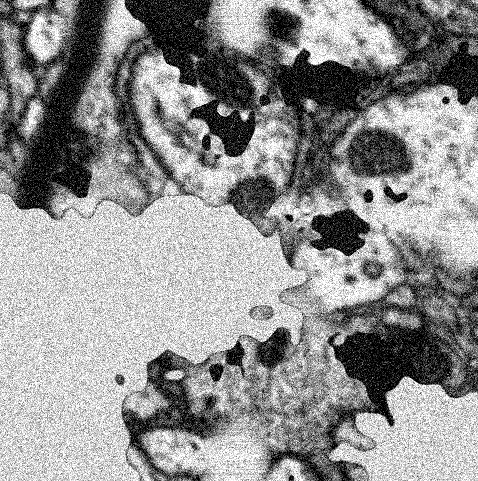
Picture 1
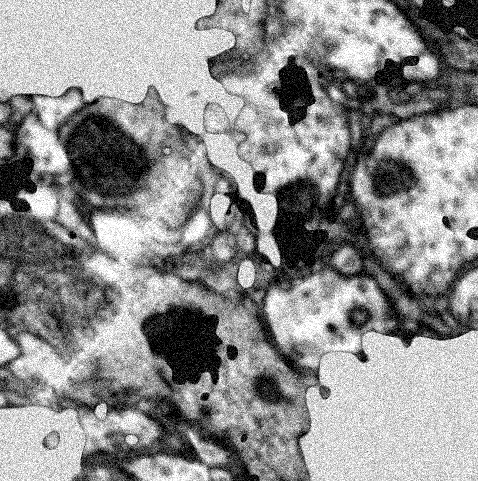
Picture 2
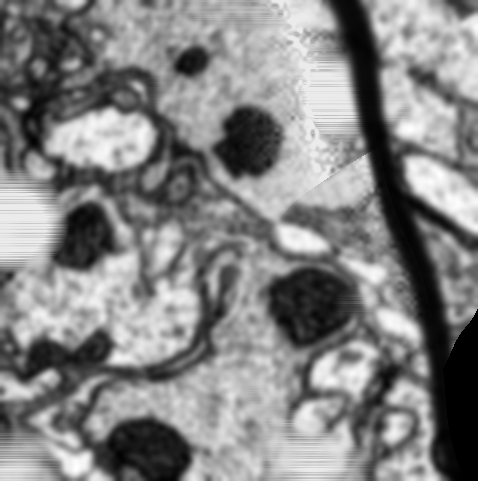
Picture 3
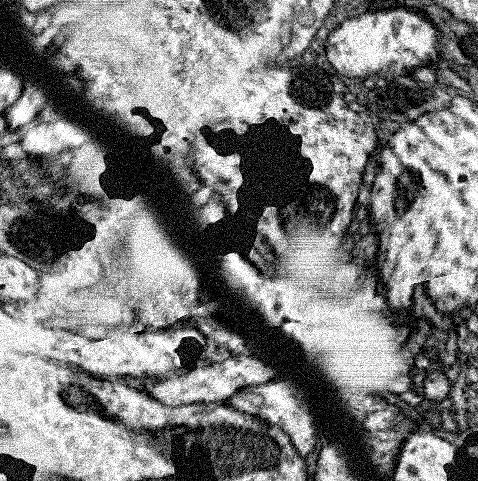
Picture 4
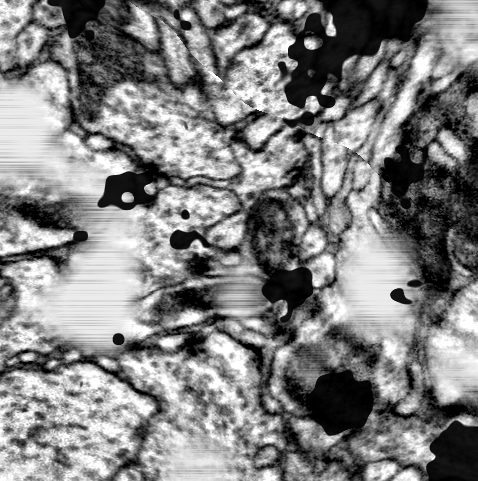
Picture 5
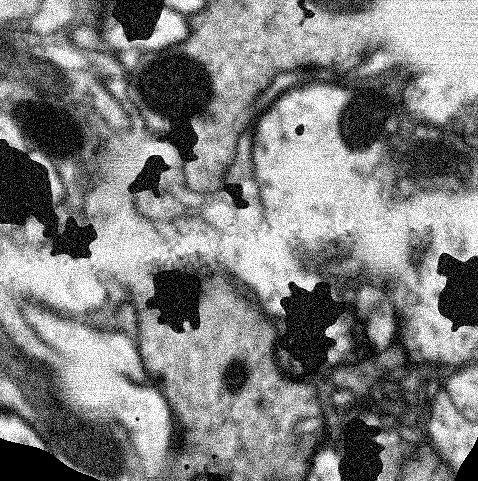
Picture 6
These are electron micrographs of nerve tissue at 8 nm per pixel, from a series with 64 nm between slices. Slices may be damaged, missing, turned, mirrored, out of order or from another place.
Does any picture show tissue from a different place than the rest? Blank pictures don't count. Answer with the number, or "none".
5

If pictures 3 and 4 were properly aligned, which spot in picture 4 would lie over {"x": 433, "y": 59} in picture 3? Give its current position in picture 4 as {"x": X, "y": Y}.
{"x": 76, "y": 388}

